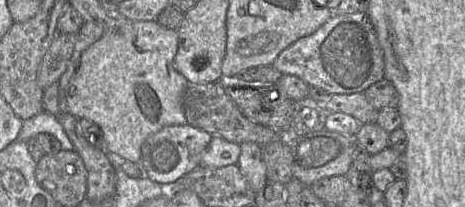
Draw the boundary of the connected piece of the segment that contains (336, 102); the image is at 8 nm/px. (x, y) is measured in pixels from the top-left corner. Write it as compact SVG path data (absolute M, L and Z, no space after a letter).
M363 92L334 94L324 107L329 113L343 112L362 124L376 123L379 114L379 111L370 104Z

